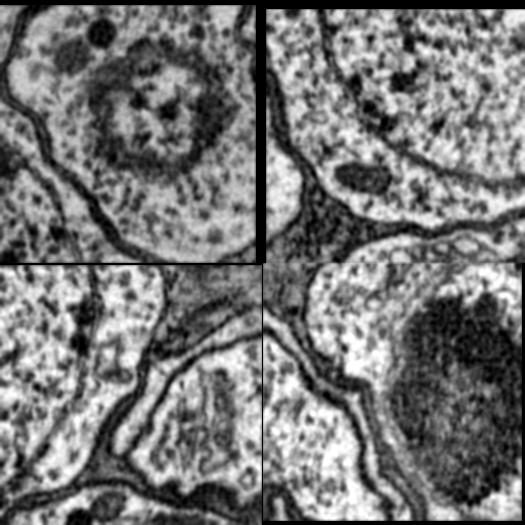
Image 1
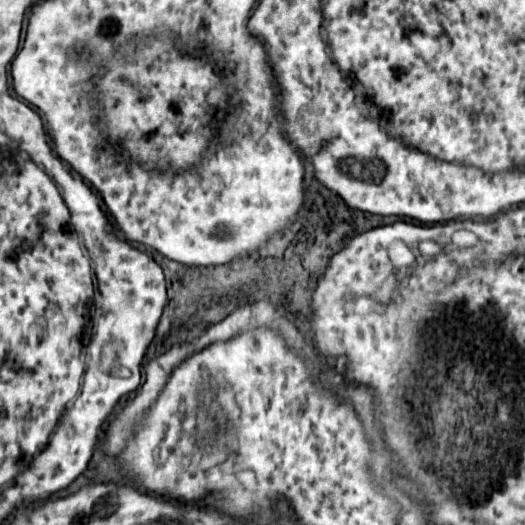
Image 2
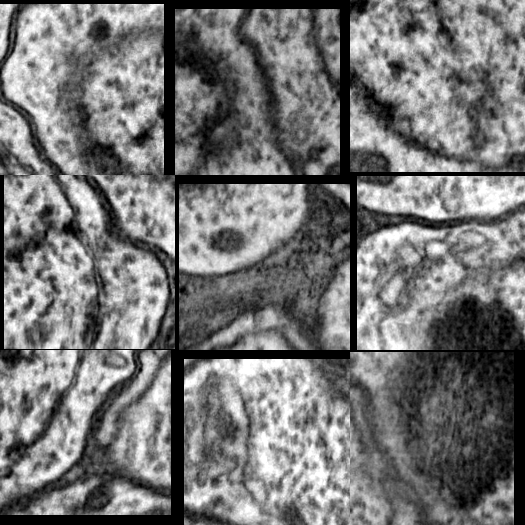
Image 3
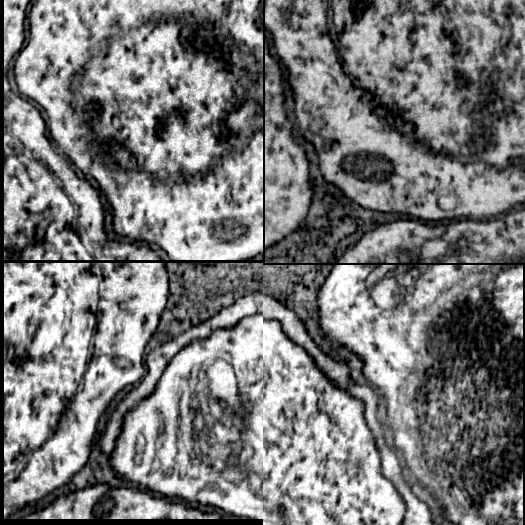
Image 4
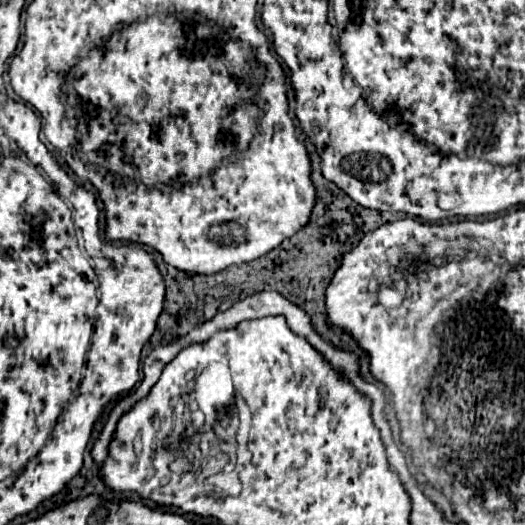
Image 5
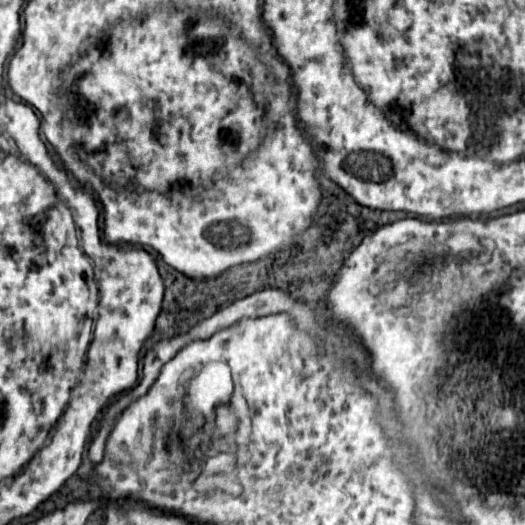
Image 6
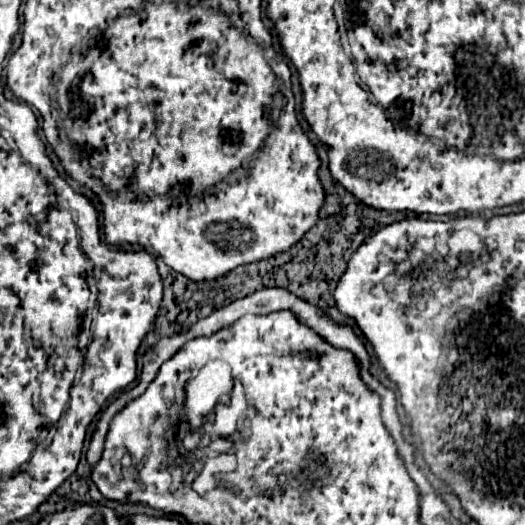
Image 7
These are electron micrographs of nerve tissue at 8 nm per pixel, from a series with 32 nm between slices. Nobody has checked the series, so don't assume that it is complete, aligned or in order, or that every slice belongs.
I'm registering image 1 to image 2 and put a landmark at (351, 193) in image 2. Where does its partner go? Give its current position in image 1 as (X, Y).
(354, 202)

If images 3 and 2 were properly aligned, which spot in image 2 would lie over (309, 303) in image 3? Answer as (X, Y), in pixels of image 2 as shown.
(306, 294)

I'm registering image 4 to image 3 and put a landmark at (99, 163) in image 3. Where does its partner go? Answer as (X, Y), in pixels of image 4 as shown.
(114, 156)

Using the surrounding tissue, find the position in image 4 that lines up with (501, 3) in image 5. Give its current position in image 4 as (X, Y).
(503, 3)

